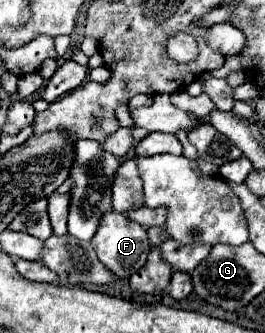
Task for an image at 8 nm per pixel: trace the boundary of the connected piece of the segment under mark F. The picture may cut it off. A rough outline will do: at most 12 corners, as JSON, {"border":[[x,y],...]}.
{"border":[[119,212],[93,236],[99,260],[129,278],[151,252],[145,228]]}

